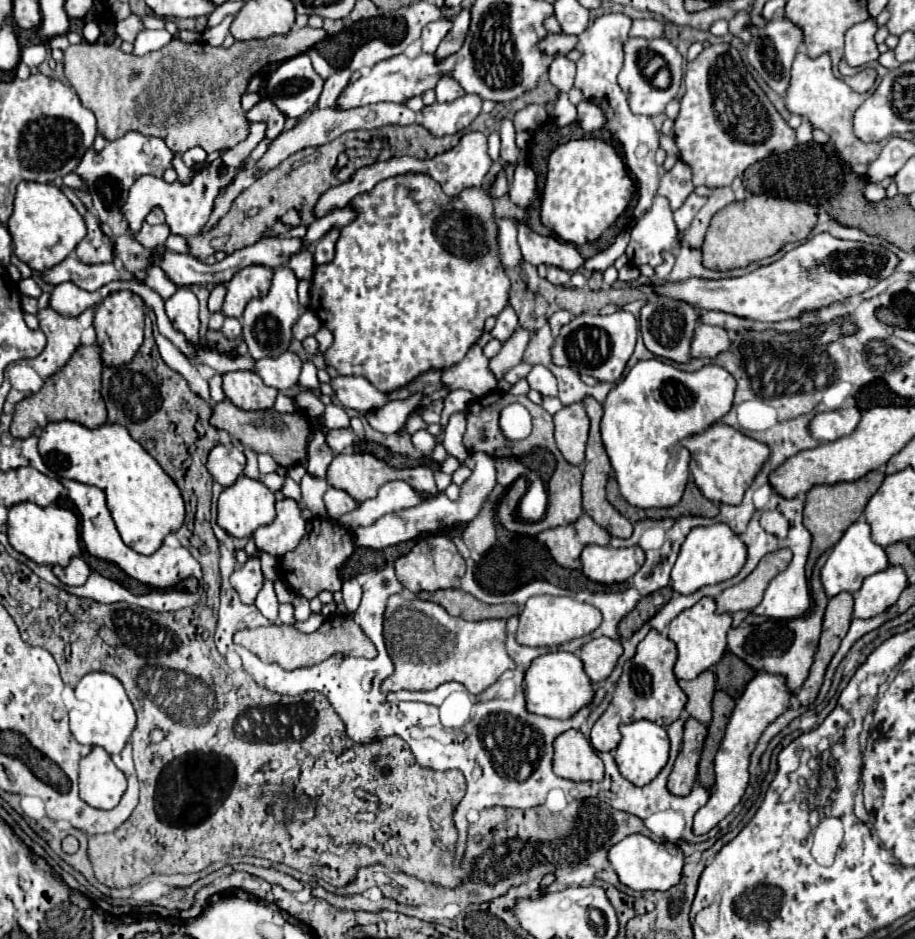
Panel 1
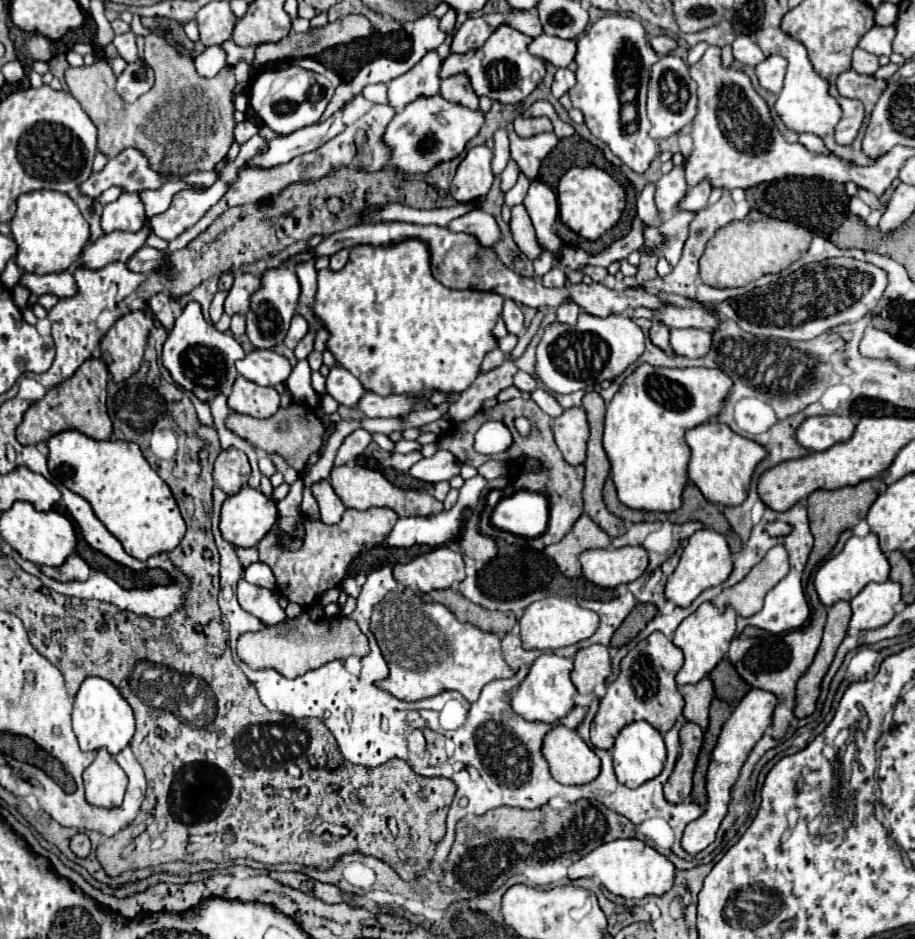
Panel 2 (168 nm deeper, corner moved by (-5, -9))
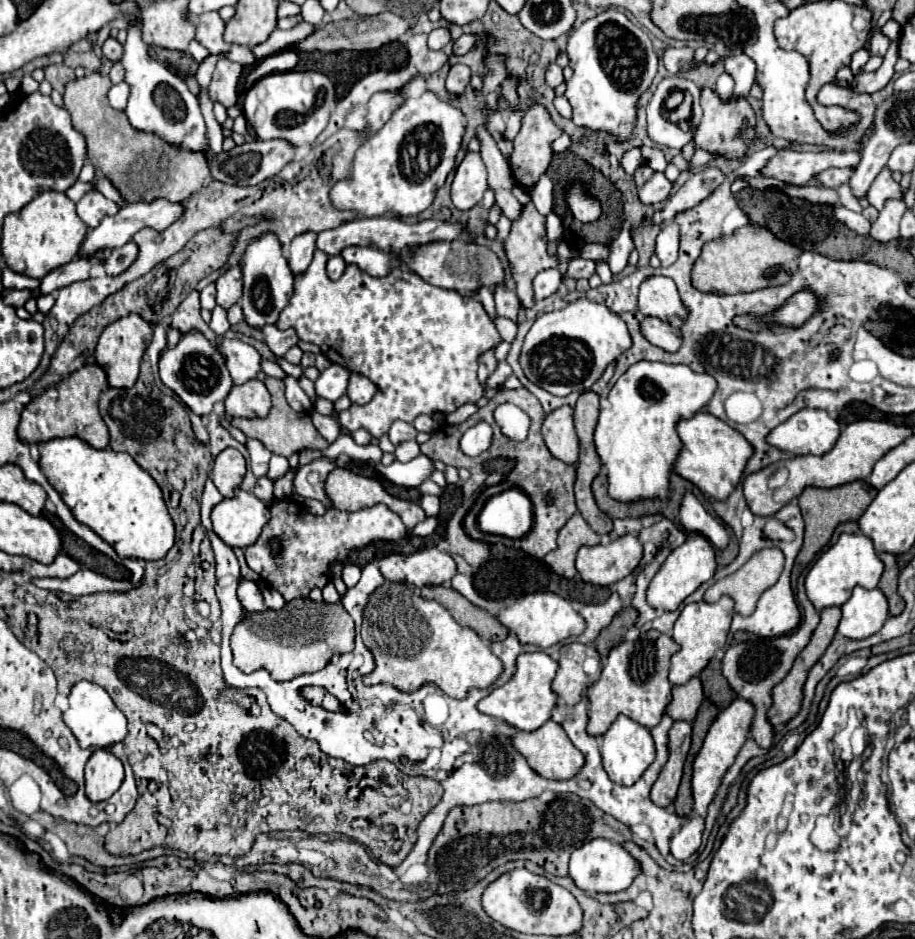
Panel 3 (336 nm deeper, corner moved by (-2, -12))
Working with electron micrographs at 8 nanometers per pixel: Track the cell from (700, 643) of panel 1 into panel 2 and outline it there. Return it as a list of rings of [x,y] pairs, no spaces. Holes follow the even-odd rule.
[[[702,603],[690,617],[686,617],[674,631],[674,645],[684,651],[684,665],[676,675],[678,685],[694,685],[706,677],[720,659],[726,657],[728,645],[736,633],[736,611],[726,607],[720,611],[714,603]]]

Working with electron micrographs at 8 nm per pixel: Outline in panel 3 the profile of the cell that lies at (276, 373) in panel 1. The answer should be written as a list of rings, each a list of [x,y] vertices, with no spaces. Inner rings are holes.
[[[223,340],[219,346],[221,346],[221,354],[225,354],[235,384],[245,384],[247,380],[257,378],[257,374],[261,372],[263,358],[253,346],[241,340]]]

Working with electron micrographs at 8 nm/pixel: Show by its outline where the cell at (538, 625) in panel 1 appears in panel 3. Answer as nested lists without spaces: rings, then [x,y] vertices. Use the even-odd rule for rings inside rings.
[[[533,592],[525,598],[519,598],[513,606],[505,608],[497,616],[509,630],[513,630],[521,644],[535,644],[541,648],[549,648],[567,638],[575,638],[585,632],[585,618],[573,610],[571,602],[553,594],[553,592]]]

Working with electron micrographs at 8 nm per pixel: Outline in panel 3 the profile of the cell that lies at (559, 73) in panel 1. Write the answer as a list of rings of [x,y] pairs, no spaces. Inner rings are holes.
[[[551,64],[551,66],[547,68],[545,80],[547,80],[547,84],[549,84],[551,88],[557,88],[559,84],[565,82],[565,78],[563,78],[563,70],[561,70],[557,64]]]

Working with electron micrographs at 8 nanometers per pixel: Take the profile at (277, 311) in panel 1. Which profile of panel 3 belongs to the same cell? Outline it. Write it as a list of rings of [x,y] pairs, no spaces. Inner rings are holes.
[[[263,234],[261,238],[253,240],[243,254],[243,298],[239,304],[243,308],[245,322],[257,330],[269,324],[275,326],[281,310],[289,304],[289,298],[293,296],[293,284],[295,284],[295,278],[283,256],[277,236]]]

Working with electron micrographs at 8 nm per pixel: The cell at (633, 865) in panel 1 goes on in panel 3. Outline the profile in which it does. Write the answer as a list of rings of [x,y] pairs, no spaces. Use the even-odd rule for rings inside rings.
[[[599,838],[577,848],[569,860],[569,876],[585,892],[621,892],[627,890],[641,874],[641,864],[623,848],[623,844]]]

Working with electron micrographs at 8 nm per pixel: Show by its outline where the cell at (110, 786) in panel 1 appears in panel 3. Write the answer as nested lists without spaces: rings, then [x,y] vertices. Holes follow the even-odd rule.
[[[99,748],[85,766],[85,792],[91,802],[111,798],[123,782],[123,764],[111,752]]]

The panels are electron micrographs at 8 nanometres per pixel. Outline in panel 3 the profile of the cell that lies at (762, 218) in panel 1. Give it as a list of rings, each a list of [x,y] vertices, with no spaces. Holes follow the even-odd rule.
[[[747,224],[737,228],[729,236],[721,236],[703,246],[701,256],[693,264],[691,282],[701,292],[717,294],[735,294],[735,292],[753,292],[765,286],[787,284],[791,274],[797,270],[801,250],[785,240],[775,238],[763,226]]]

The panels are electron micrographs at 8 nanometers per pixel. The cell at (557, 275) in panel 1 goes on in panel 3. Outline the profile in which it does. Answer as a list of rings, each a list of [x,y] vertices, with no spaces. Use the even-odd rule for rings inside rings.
[[[549,268],[549,270],[543,270],[535,276],[533,280],[533,290],[535,290],[535,298],[541,300],[541,298],[547,298],[547,296],[553,296],[559,286],[563,282],[563,276],[559,274],[559,270],[555,268]]]

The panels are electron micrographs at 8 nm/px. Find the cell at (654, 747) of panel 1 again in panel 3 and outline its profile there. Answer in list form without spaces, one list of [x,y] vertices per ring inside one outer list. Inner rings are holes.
[[[621,714],[611,724],[611,728],[603,734],[601,754],[603,754],[603,766],[605,766],[607,774],[609,774],[609,778],[613,782],[617,782],[617,784],[633,786],[641,778],[641,774],[653,764],[657,750],[655,750],[655,742],[653,742],[649,730]]]

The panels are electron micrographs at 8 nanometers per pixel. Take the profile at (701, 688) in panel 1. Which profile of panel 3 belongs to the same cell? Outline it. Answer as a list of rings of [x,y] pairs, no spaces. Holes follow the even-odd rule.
[[[691,678],[685,686],[673,686],[673,700],[667,706],[667,714],[673,720],[695,722],[701,702],[703,702],[701,680],[699,678]]]

